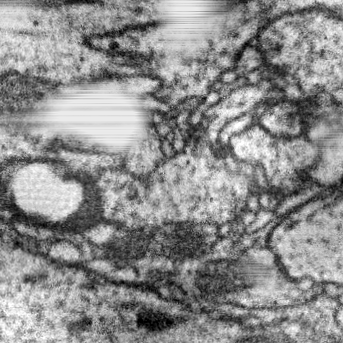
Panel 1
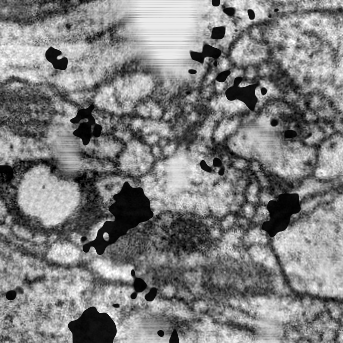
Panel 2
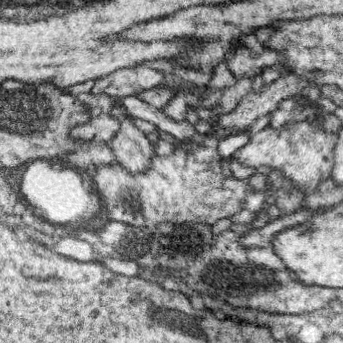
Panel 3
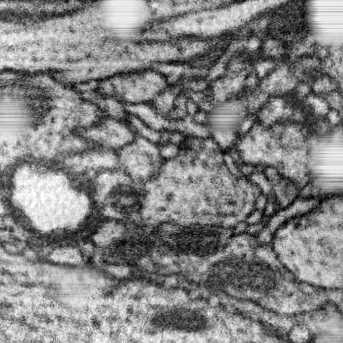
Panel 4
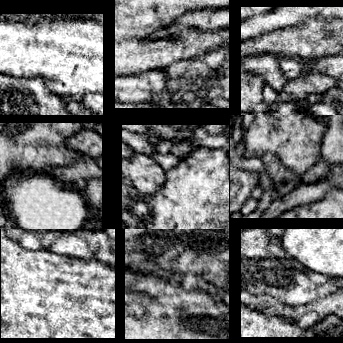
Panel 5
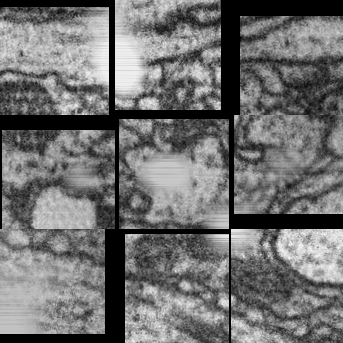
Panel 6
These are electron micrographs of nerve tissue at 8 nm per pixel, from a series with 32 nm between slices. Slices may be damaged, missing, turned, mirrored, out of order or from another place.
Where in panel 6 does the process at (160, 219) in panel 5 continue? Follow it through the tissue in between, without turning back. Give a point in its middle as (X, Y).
(200, 188)

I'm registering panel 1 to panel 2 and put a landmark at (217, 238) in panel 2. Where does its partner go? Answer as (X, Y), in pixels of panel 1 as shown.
(215, 243)

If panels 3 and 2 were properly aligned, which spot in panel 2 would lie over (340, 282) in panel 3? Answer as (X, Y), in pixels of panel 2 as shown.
(333, 289)

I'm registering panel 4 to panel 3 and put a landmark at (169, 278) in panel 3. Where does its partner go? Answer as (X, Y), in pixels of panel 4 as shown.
(168, 278)

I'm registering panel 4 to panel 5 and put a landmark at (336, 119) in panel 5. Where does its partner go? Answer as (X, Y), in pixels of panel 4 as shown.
(338, 131)

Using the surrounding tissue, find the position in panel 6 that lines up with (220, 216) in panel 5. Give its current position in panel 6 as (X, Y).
(221, 203)

